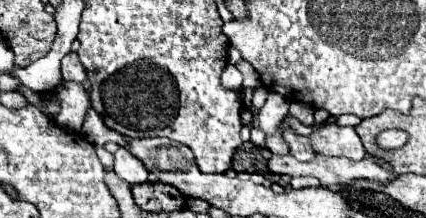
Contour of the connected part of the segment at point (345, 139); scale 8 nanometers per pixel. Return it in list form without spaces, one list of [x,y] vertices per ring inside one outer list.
[[[334,121],[314,125],[310,141],[318,157],[346,157],[350,161],[362,161],[366,157],[366,149],[356,129],[340,127]]]

